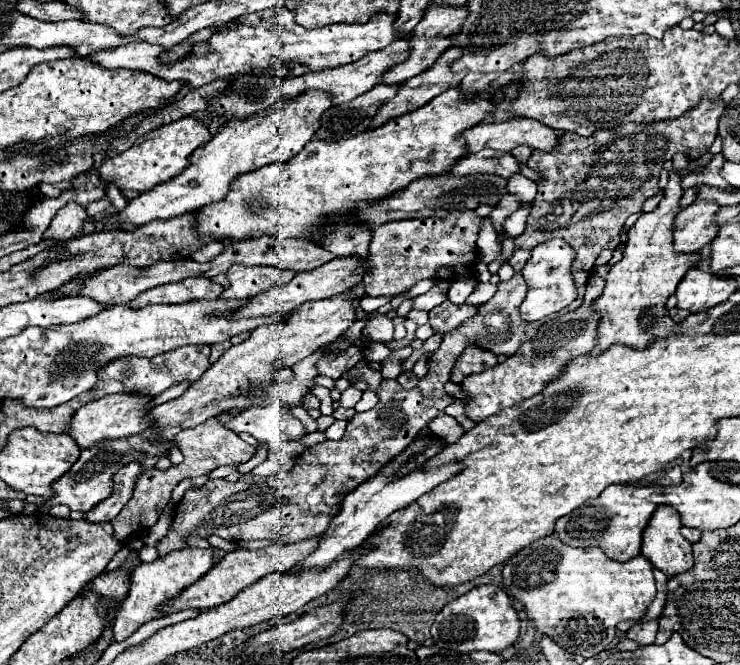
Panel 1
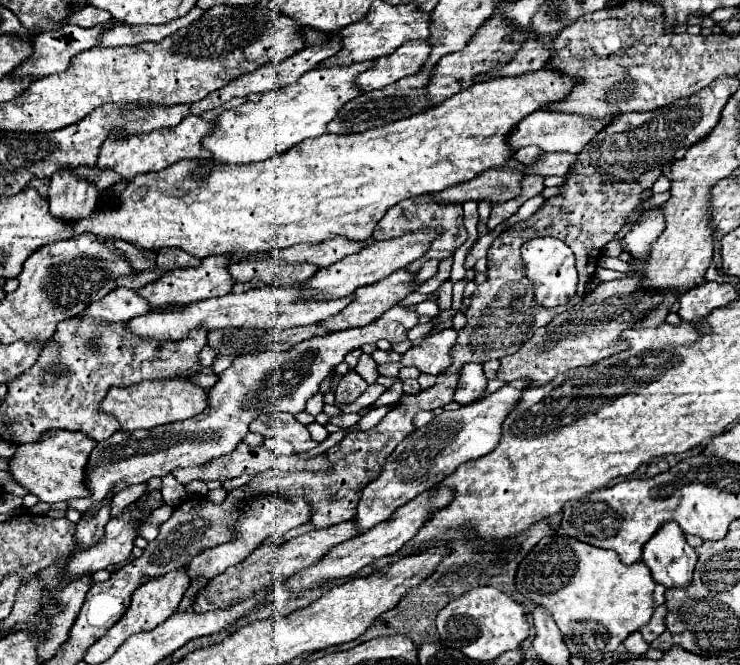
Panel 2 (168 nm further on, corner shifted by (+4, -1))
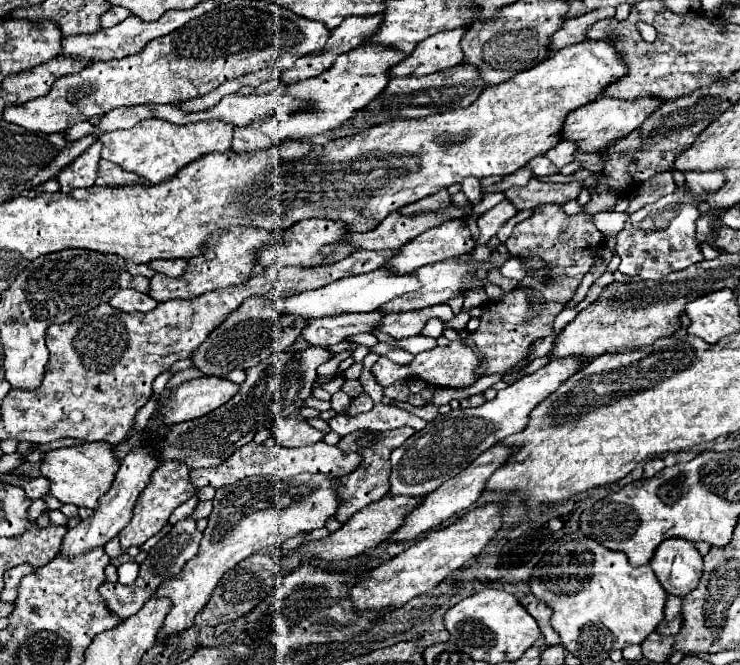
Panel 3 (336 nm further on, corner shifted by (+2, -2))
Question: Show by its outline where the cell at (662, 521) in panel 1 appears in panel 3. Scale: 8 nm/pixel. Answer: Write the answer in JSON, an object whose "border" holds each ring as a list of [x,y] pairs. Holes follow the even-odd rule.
{"border":[[[684,538],[664,540],[656,548],[650,566],[662,588],[674,596],[692,592],[702,576],[702,556],[694,544]]]}

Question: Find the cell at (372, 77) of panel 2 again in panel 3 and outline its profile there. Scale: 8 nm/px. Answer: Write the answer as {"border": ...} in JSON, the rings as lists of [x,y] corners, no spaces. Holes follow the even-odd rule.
{"border":[[[456,28],[448,32],[438,32],[426,40],[422,40],[404,60],[400,60],[394,68],[390,68],[390,78],[406,78],[406,76],[428,76],[438,70],[456,66],[462,62],[460,40],[466,28]]]}

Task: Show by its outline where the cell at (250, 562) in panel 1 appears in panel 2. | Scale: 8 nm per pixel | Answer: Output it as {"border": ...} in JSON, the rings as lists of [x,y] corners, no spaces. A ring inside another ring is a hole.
{"border":[[[344,521],[344,523],[332,525],[328,529],[308,531],[300,537],[294,537],[292,541],[278,545],[276,549],[268,547],[268,545],[260,545],[244,561],[230,567],[222,575],[216,575],[208,583],[208,587],[196,597],[194,611],[204,613],[204,611],[216,611],[220,607],[232,607],[232,603],[238,603],[240,599],[248,599],[248,595],[252,595],[252,591],[260,591],[260,587],[268,587],[268,583],[274,583],[276,569],[286,569],[286,579],[290,579],[292,575],[296,575],[296,571],[304,571],[304,567],[318,563],[324,555],[328,555],[328,551],[332,547],[336,547],[336,545],[340,545],[340,543],[352,539],[352,537],[356,537],[356,527],[352,527],[352,521]]]}

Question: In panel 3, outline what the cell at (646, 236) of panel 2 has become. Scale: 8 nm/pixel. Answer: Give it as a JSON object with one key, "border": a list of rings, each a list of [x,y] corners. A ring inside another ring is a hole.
{"border":[[[708,172],[708,174],[686,174],[686,182],[690,192],[676,190],[664,198],[660,198],[654,204],[648,204],[634,212],[624,230],[616,236],[616,254],[622,258],[620,272],[638,276],[642,280],[658,280],[660,276],[666,276],[674,270],[688,268],[690,264],[696,264],[704,260],[698,244],[694,244],[694,220],[700,216],[700,210],[696,208],[694,200],[706,200],[706,194],[714,192],[718,186],[722,186],[724,176],[720,172]]]}

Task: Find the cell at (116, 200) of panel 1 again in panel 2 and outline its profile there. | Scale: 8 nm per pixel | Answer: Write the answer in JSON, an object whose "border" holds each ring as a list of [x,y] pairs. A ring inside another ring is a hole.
{"border":[[[116,241],[114,243],[118,251],[124,253],[126,261],[136,269],[136,271],[148,271],[152,267],[156,267],[154,259],[156,259],[156,253],[148,253],[148,251],[142,251],[142,249],[136,249],[134,245],[126,243],[126,241]]]}

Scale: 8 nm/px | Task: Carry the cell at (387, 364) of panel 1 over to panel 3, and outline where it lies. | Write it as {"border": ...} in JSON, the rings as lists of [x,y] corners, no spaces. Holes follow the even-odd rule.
{"border":[[[378,344],[376,348],[372,348],[372,352],[390,358],[390,360],[396,362],[396,364],[408,364],[408,362],[412,362],[412,358],[414,358],[410,352],[404,352],[404,350],[392,348],[392,346],[380,346],[380,344]]]}

